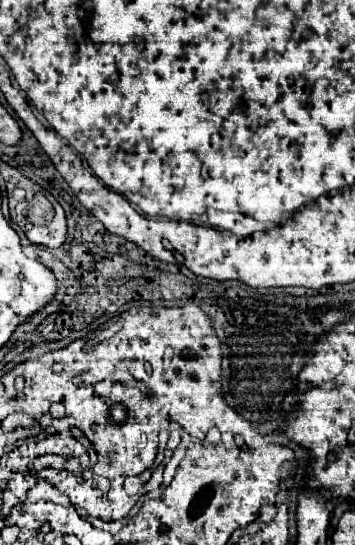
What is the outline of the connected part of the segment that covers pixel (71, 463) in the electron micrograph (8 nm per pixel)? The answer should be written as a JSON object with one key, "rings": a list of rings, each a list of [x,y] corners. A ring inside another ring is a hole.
{"rings":[[[45,454],[39,457],[39,462],[37,464],[37,470],[42,470],[46,467],[52,467],[58,470],[66,469],[72,471],[74,467],[80,467],[78,464],[78,458],[72,458],[69,461],[60,455],[56,454]]]}

